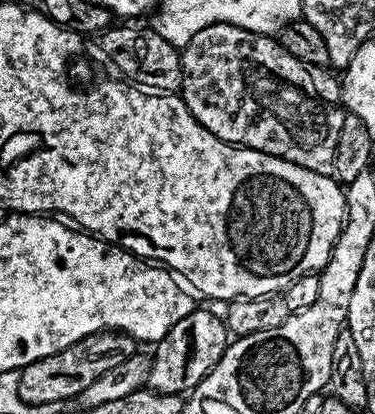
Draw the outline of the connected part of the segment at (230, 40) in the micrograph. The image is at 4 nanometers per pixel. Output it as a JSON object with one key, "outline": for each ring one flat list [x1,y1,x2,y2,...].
{"outline":[[216,23,215,25,207,25,207,29,199,29,199,33,195,33,195,37,191,37,191,41,187,41,187,45,180,48,180,54,182,85,179,94,182,101,187,105,187,109,191,109,195,121,199,121,199,125,203,125,203,129,213,131,215,137,236,146,250,147,256,151,274,155,283,161,303,165,303,169,311,169,315,173,333,175,333,162,339,141,339,129,343,129,343,117,347,113,341,102,341,85,338,76,328,75,328,70,325,67,316,67,310,63,299,61,299,57,287,53,284,45,272,35,251,33,247,29,239,29,239,25,227,25,226,23]]}

